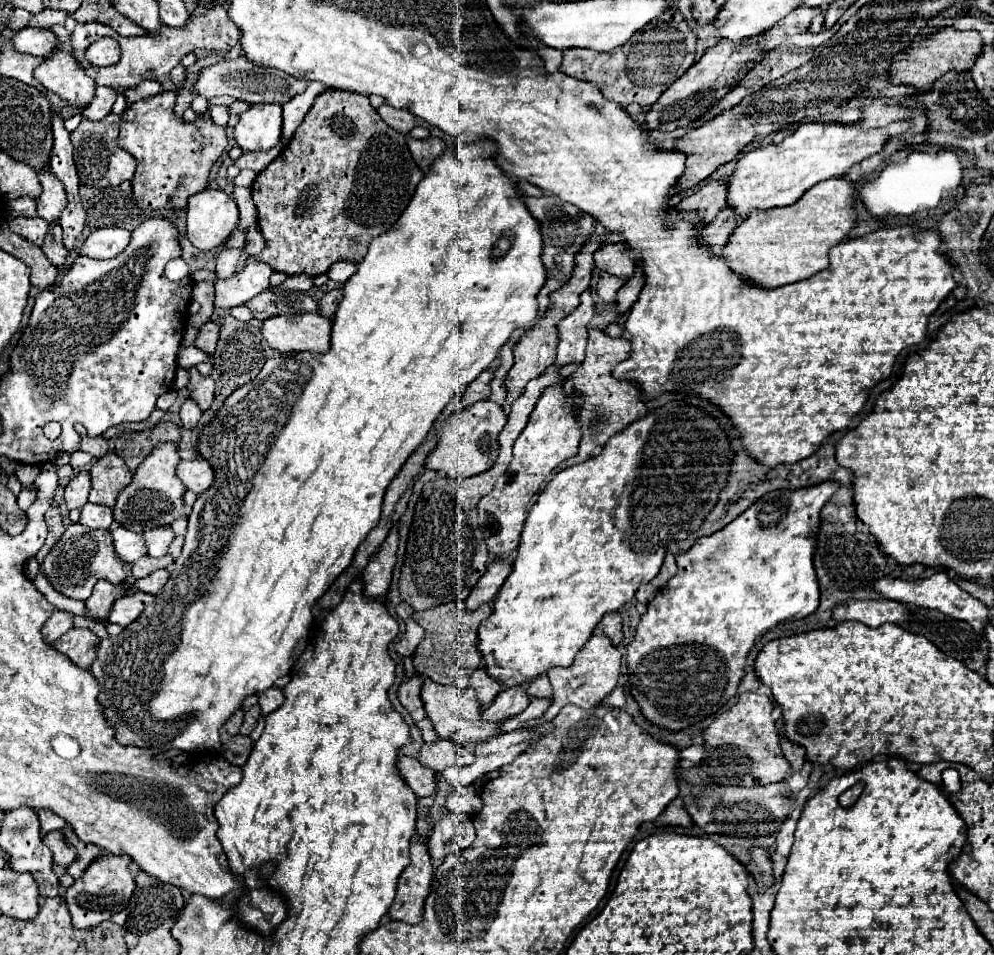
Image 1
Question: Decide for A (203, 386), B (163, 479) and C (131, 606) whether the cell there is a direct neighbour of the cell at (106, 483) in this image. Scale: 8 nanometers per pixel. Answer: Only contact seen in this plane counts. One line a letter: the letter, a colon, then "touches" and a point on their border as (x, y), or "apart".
A: apart
B: touches (122, 490)
C: apart

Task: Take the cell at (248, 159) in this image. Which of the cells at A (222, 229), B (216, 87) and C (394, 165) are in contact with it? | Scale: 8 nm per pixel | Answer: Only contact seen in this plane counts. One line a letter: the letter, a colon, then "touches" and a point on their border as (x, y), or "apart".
A: apart
B: apart
C: touches (272, 160)

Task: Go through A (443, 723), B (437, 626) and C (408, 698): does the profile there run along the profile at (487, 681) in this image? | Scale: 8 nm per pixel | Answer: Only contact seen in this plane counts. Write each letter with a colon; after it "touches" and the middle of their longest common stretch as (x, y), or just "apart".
A: touches (477, 696)
B: touches (472, 674)
C: apart

